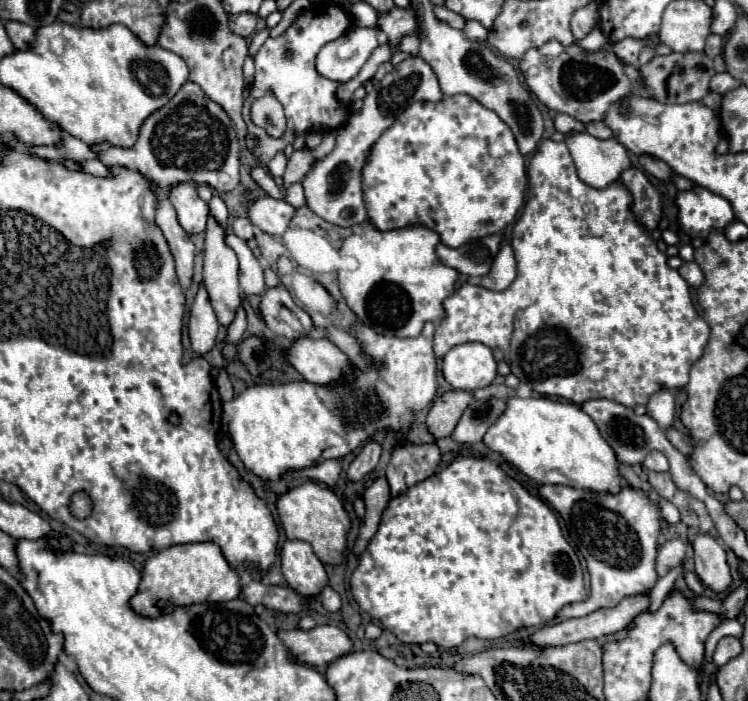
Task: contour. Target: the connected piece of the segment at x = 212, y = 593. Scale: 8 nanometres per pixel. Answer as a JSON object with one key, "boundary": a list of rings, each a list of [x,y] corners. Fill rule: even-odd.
{"boundary":[[[208,541],[208,543],[174,545],[152,555],[142,569],[142,587],[138,589],[138,595],[134,595],[130,603],[138,613],[146,617],[154,617],[158,615],[158,607],[156,607],[158,599],[166,599],[178,607],[184,607],[186,603],[230,601],[236,599],[238,595],[240,595],[238,573],[224,559],[220,547]]]}

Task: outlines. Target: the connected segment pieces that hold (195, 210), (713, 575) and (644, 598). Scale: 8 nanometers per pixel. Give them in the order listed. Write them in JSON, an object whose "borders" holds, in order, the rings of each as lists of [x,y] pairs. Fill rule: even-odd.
{"borders":[[[[178,183],[170,189],[170,203],[178,213],[178,223],[186,233],[202,233],[210,215],[208,203],[204,203],[194,183]]],[[[698,533],[692,539],[692,547],[694,547],[696,575],[702,579],[702,583],[716,593],[726,591],[732,583],[732,577],[730,567],[726,563],[724,547],[708,533]]],[[[632,595],[622,599],[616,607],[612,609],[598,609],[586,617],[580,619],[566,619],[558,625],[544,625],[542,629],[538,629],[532,637],[530,637],[530,645],[568,645],[568,643],[578,643],[584,639],[604,639],[620,629],[624,629],[628,623],[632,623],[632,619],[644,611],[648,611],[650,607],[650,595]]]]}

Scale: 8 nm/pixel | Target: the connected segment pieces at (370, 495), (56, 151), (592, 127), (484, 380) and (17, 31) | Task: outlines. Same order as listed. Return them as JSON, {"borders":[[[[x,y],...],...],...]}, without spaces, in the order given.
{"borders":[[[[380,477],[376,479],[366,491],[364,491],[364,503],[366,503],[366,519],[360,527],[360,535],[354,543],[354,555],[362,555],[362,551],[368,547],[370,539],[374,537],[378,523],[380,523],[380,515],[386,509],[390,501],[390,487],[386,487],[386,479]]],[[[62,135],[62,139],[54,145],[30,145],[30,151],[38,157],[52,159],[52,161],[96,159],[96,155],[90,155],[90,147],[80,139],[74,139],[72,135]]],[[[598,121],[598,123],[588,123],[588,125],[586,125],[586,131],[588,131],[592,137],[596,137],[596,139],[616,139],[616,133],[614,133],[606,123],[602,123],[602,121]]],[[[462,343],[452,347],[442,359],[442,373],[454,389],[466,391],[486,387],[498,375],[492,349],[482,343]]],[[[6,21],[4,27],[6,27],[6,33],[16,49],[30,47],[30,39],[34,39],[34,31],[36,31],[34,27],[20,23],[20,21]]]]}

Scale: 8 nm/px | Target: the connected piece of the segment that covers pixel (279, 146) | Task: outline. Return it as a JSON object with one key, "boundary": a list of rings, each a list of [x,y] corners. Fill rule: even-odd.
{"boundary":[[[320,3],[318,7],[312,7],[304,15],[300,15],[280,37],[266,39],[266,43],[256,53],[256,77],[254,77],[250,97],[244,101],[244,121],[248,125],[248,131],[254,131],[254,135],[258,135],[258,139],[262,139],[262,151],[258,151],[258,155],[254,155],[260,163],[268,163],[278,151],[282,151],[288,143],[294,141],[296,133],[302,133],[308,129],[318,129],[318,127],[328,127],[328,129],[332,127],[336,131],[340,127],[340,123],[346,123],[348,111],[336,99],[338,83],[322,77],[314,65],[316,65],[316,55],[318,55],[320,47],[328,41],[334,41],[334,33],[346,33],[350,27],[352,27],[352,21],[340,5]],[[268,91],[272,91],[272,95],[284,105],[284,113],[288,117],[286,131],[280,139],[268,137],[266,130],[256,127],[250,119],[252,101],[262,97]]]}

